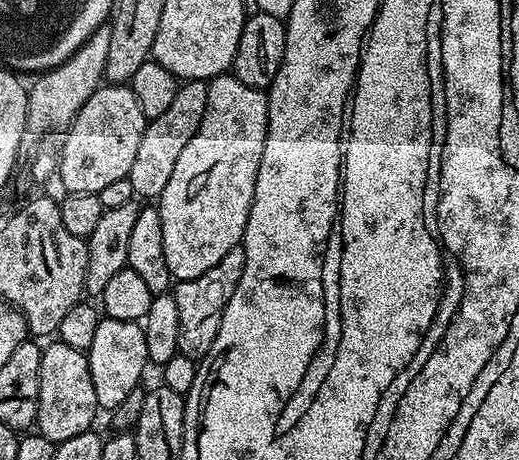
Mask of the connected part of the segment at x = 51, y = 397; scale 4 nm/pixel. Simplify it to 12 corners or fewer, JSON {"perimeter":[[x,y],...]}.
{"perimeter":[[42,354],[35,427],[61,444],[98,413],[88,357]]}

